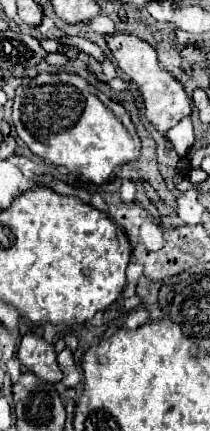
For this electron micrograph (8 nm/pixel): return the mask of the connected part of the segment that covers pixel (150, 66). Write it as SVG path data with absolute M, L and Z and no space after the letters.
M116 32L116 34L108 36L106 42L108 42L120 70L124 74L128 74L128 78L136 84L138 92L142 94L144 108L146 108L146 120L150 120L150 124L162 136L166 136L166 132L174 124L178 124L184 116L190 114L190 100L184 92L184 86L170 72L160 68L160 62L156 58L156 50L148 42L144 42L136 36L130 36L130 34L122 34L122 32Z

